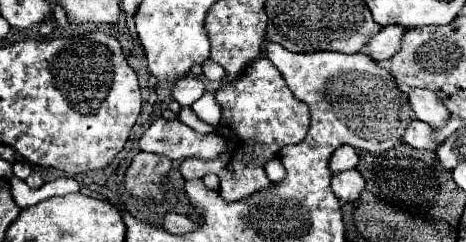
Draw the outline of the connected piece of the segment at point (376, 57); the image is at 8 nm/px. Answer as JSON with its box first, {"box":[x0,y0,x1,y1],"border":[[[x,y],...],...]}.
{"box":[365,25,405,63],"border":[[[387,25],[387,27],[383,27],[379,33],[375,33],[367,41],[365,53],[373,61],[377,61],[377,63],[381,63],[385,59],[391,59],[399,51],[399,47],[401,47],[401,35],[403,33],[405,33],[405,27],[399,27],[399,25]]]}

